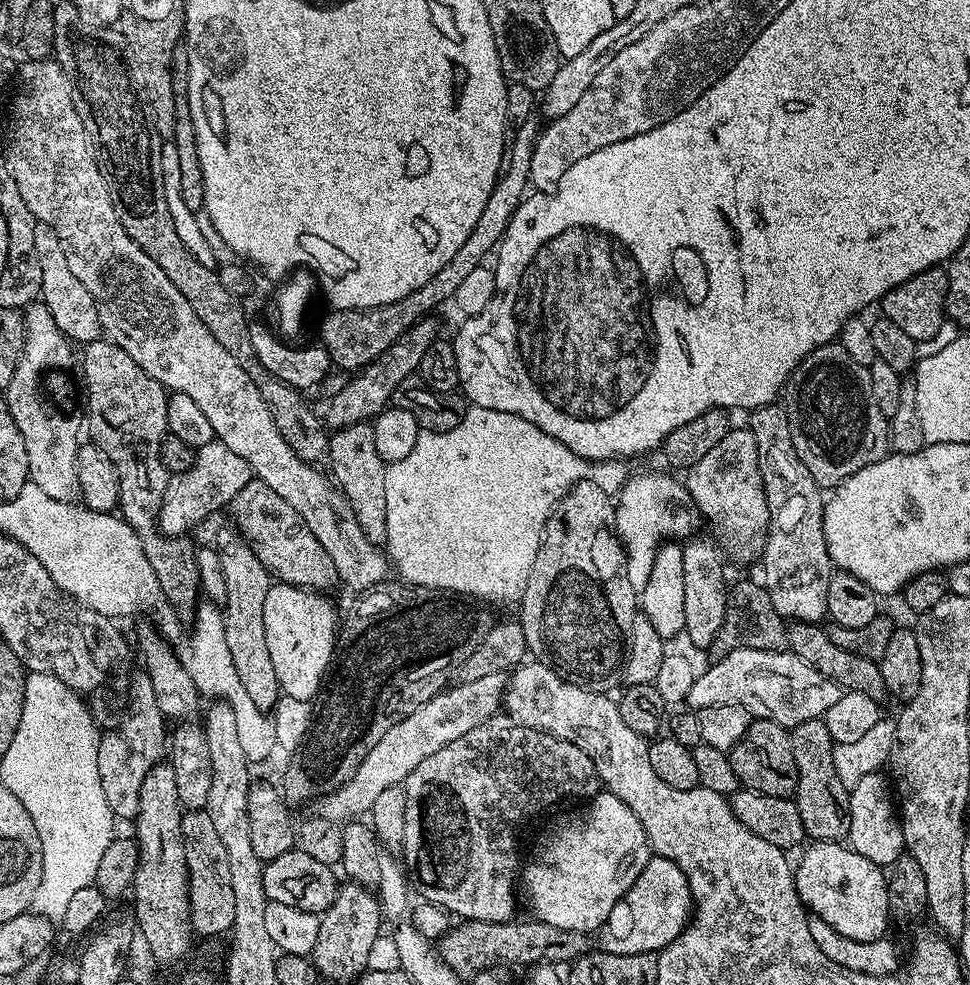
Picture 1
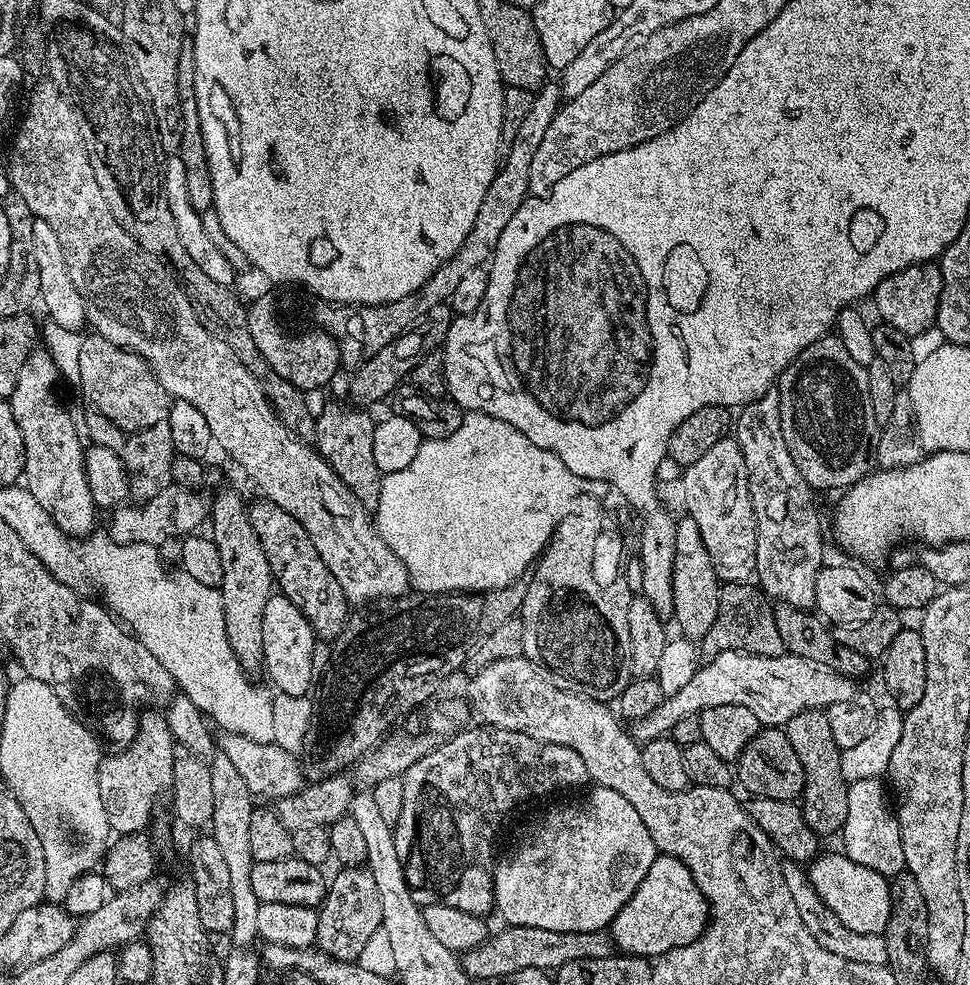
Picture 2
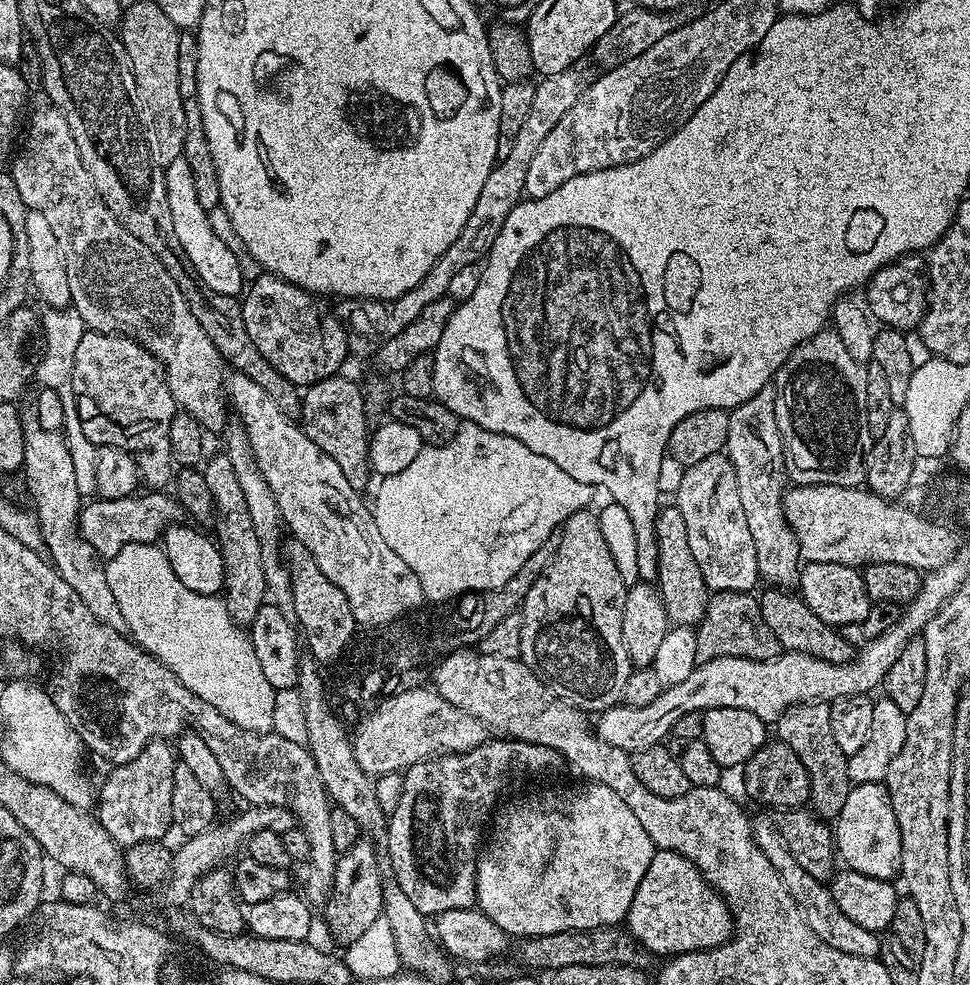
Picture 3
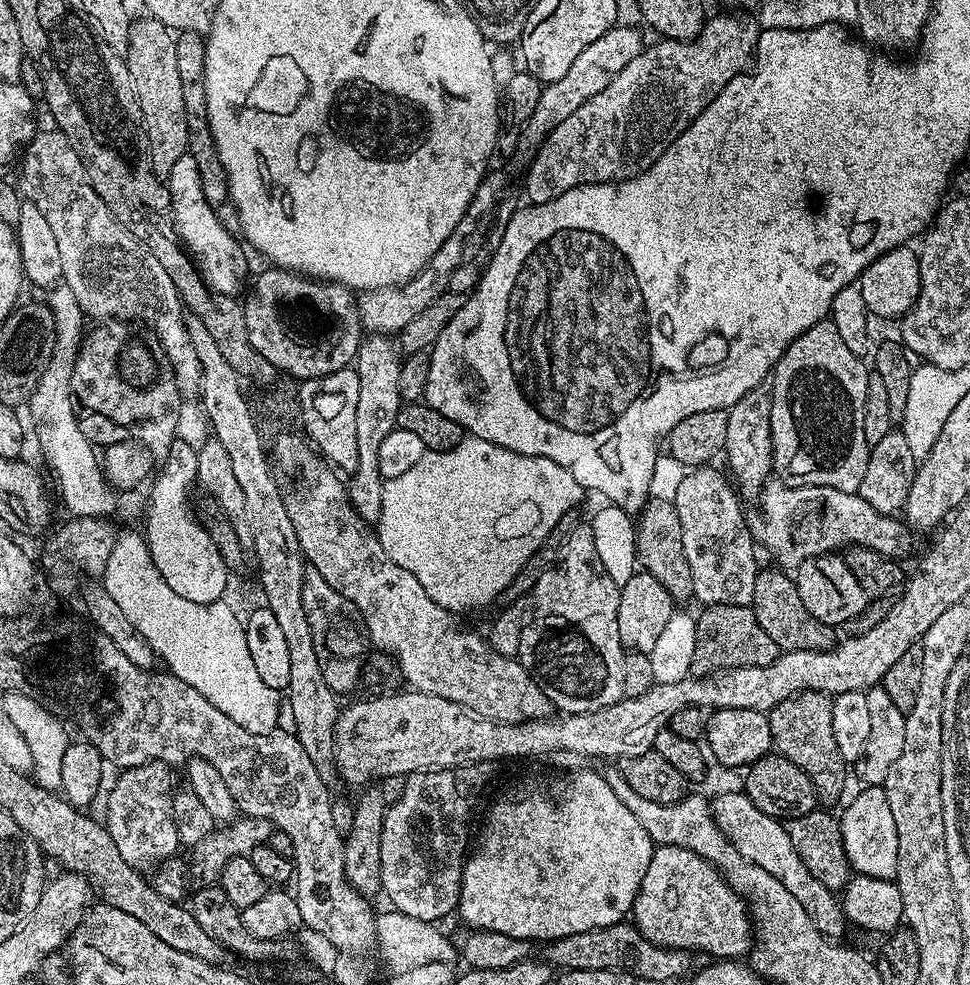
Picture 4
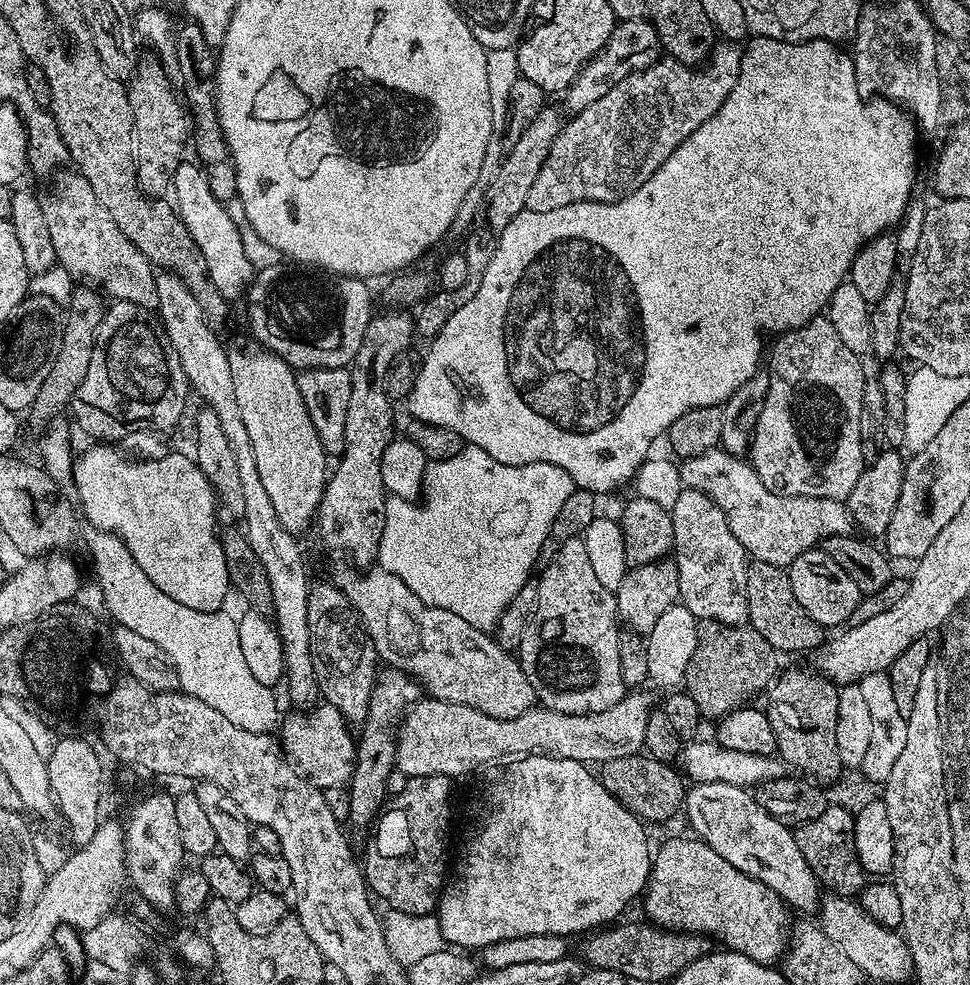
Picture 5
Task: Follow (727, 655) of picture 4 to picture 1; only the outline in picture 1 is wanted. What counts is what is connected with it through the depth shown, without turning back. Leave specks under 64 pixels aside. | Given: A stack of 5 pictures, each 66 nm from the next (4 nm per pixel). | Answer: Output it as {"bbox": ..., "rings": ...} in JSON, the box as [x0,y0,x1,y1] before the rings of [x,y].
{"bbox":[706,580,788,661],"rings":[[[744,580],[741,584],[733,583],[728,590],[728,601],[726,602],[726,618],[722,618],[722,626],[714,638],[714,642],[706,649],[707,655],[712,655],[713,661],[726,658],[730,650],[774,650],[783,652],[788,647],[788,624],[778,610],[774,610],[774,602],[770,602],[770,594],[764,589],[763,583],[756,582],[751,584],[750,581]]]}

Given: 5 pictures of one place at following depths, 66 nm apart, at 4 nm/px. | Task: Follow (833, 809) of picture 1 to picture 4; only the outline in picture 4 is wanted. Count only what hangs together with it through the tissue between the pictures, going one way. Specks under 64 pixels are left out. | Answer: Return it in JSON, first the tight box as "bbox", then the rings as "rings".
{"bbox":[768,692,850,804],"rings":[[[797,692],[768,713],[775,751],[801,768],[814,786],[817,801],[824,803],[825,800],[828,804],[834,803],[843,794],[848,776],[850,780],[849,761],[842,758],[834,743],[833,715],[832,697],[824,692]]]}

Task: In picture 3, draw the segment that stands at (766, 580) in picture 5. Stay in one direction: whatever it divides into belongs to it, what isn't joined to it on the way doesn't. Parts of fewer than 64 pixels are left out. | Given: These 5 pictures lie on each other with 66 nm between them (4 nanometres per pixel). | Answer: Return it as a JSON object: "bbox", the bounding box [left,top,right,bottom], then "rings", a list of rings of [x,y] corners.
{"bbox":[758,586,854,664],"rings":[[[768,586],[763,590],[765,592],[759,593],[758,596],[762,618],[766,621],[766,626],[770,626],[774,638],[778,638],[784,652],[806,654],[822,658],[822,662],[835,664],[845,664],[854,658],[854,645],[846,642],[843,631],[839,627],[822,622],[822,618],[818,618],[818,614],[814,614],[814,610],[810,610],[799,595],[779,586]]]}

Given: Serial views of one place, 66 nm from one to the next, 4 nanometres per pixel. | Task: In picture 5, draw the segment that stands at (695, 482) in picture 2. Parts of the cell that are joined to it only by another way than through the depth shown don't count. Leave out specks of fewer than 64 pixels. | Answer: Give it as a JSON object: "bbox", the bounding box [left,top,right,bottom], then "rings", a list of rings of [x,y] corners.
{"bbox":[672,488,749,625],"rings":[[[684,488],[678,494],[678,502],[672,509],[674,522],[674,563],[678,570],[678,586],[680,600],[696,616],[697,621],[716,620],[720,624],[743,625],[748,619],[748,595],[746,594],[746,578],[748,577],[749,557],[742,542],[734,538],[730,526],[726,522],[726,514],[720,509],[707,492],[699,492],[697,488]]]}

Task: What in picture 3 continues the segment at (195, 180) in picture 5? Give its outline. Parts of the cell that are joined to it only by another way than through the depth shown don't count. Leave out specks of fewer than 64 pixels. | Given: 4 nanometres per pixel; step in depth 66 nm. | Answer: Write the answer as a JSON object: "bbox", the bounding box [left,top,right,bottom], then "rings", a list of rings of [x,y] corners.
{"bbox":[162,158,246,297],"rings":[[[182,158],[170,162],[170,166],[163,169],[162,179],[166,186],[175,237],[178,238],[179,245],[182,246],[193,270],[208,289],[218,294],[237,297],[246,284],[242,278],[241,266],[238,265],[234,254],[215,237],[214,230],[210,227],[208,212],[198,203],[198,194],[194,189],[194,174],[190,166]]]}

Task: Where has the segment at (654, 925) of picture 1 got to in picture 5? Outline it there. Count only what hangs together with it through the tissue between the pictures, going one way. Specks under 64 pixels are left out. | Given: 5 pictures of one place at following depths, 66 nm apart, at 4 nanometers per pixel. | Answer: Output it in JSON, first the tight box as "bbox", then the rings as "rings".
{"bbox":[642,835,790,965],"rings":[[[691,835],[688,836],[676,836],[673,840],[666,841],[660,849],[655,849],[652,858],[652,869],[648,875],[648,884],[644,887],[642,893],[644,912],[648,915],[645,917],[658,928],[667,928],[670,932],[698,932],[701,936],[712,937],[713,941],[720,943],[721,940],[721,942],[724,943],[721,945],[723,945],[727,951],[742,954],[746,958],[750,958],[759,964],[775,965],[777,961],[783,957],[786,951],[786,945],[790,939],[790,919],[788,920],[790,909],[788,905],[784,903],[784,899],[770,891],[762,882],[755,880],[753,876],[747,876],[742,870],[730,866],[730,862],[726,862],[726,858],[722,858],[722,854],[717,854],[715,850],[710,850],[710,846],[706,846],[704,840],[693,838]]]}

